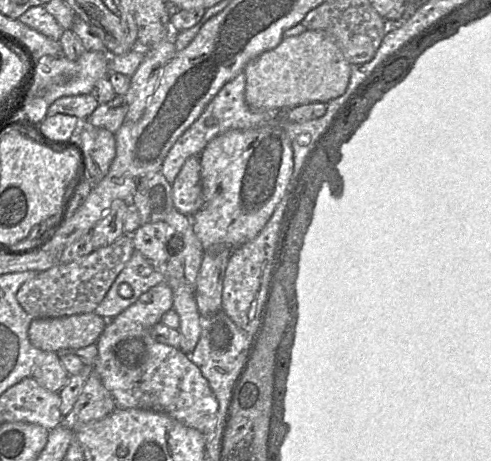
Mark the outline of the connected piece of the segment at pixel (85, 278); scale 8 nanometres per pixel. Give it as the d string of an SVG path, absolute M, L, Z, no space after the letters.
M124 233L108 246L95 249L69 263L41 271L19 288L16 298L26 313L35 318L53 318L94 312L134 251L133 239Z

